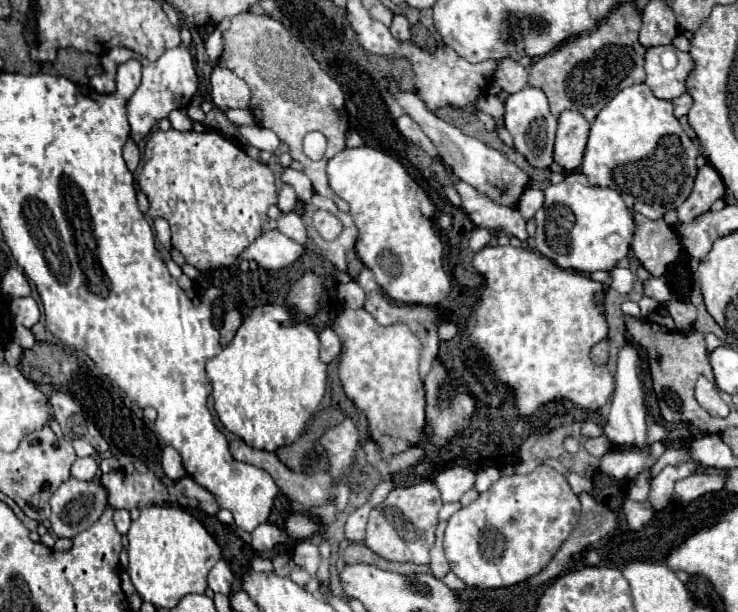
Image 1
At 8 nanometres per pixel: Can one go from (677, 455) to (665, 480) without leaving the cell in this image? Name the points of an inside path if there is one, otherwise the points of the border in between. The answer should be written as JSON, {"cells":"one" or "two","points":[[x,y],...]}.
{"cells":"two","points":[[653,479],[664,467],[687,463],[691,460]]}

